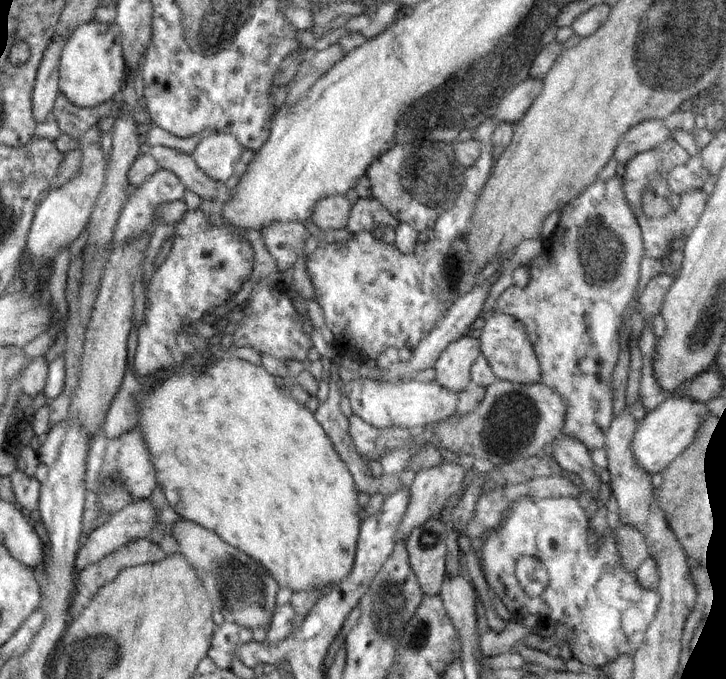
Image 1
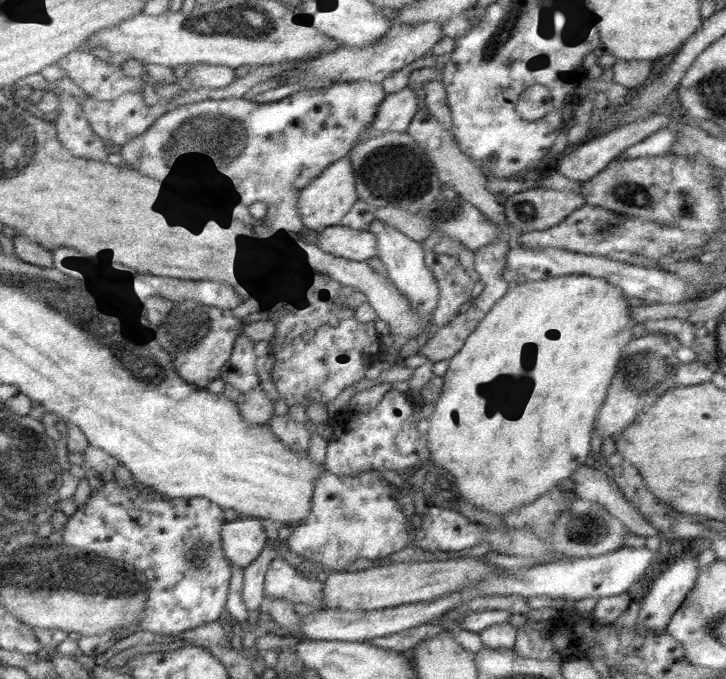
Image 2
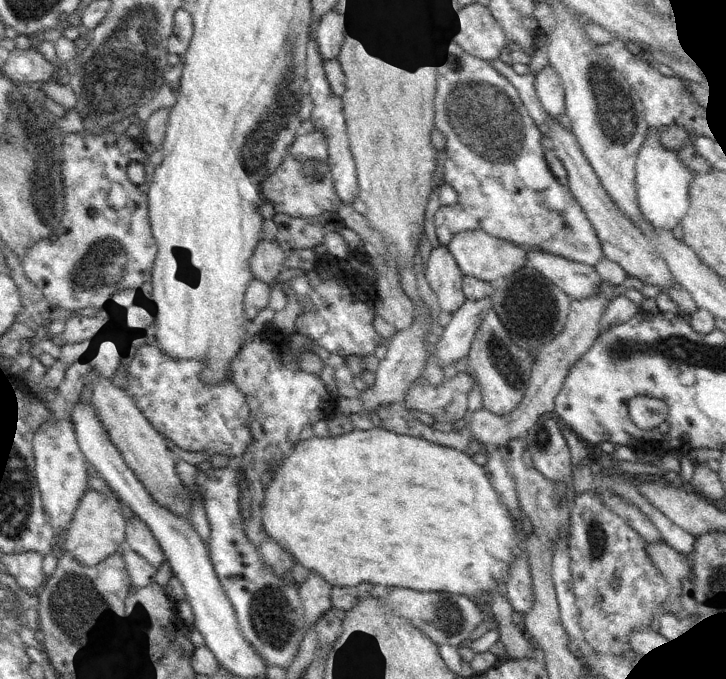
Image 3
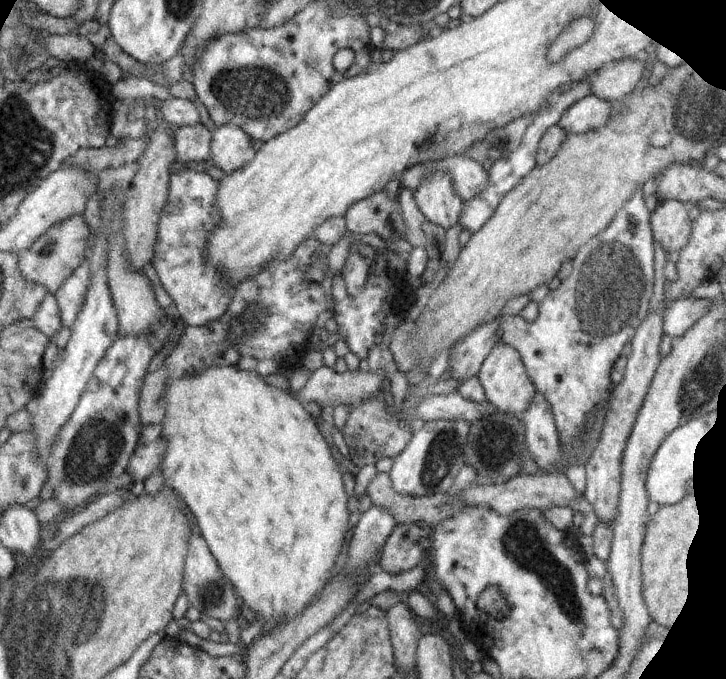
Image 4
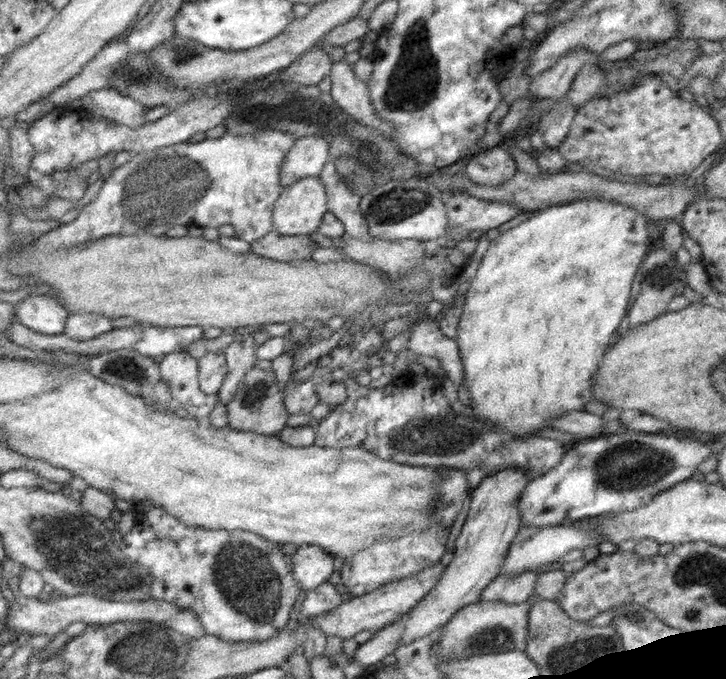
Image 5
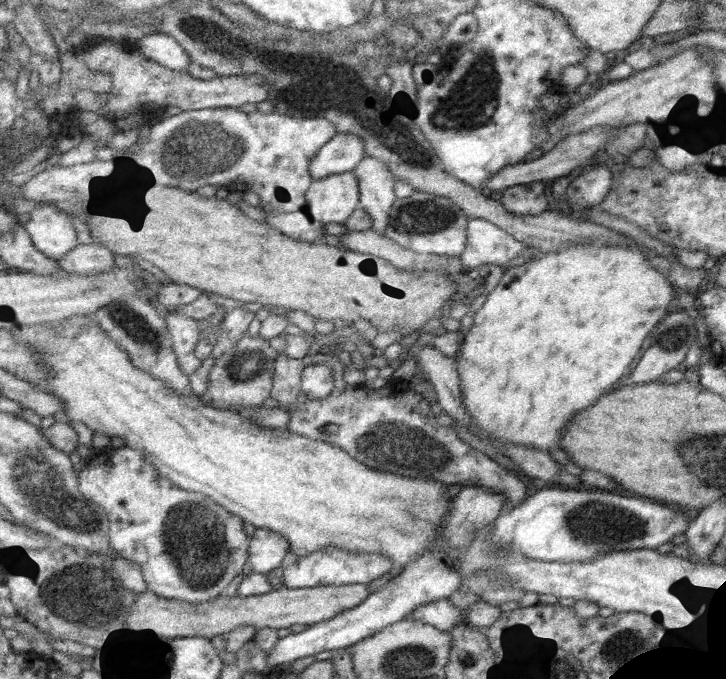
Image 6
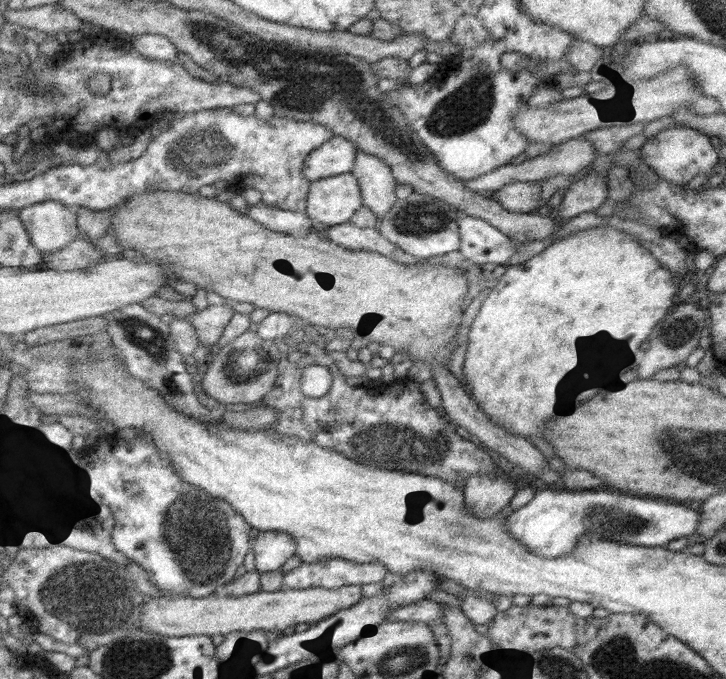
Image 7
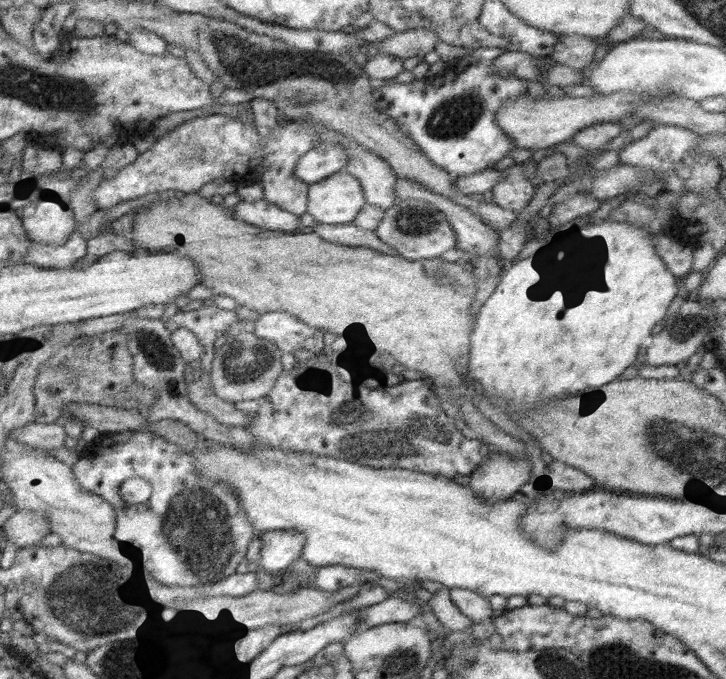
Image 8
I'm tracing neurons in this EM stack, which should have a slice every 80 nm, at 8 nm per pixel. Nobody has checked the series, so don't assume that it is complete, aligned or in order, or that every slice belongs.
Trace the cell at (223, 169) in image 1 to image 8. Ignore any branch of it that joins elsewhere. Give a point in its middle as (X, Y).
(280, 549)

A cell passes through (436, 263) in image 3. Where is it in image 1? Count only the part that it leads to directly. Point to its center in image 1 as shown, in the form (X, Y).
(452, 371)

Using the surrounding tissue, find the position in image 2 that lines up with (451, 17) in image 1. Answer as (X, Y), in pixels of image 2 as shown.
(29, 360)

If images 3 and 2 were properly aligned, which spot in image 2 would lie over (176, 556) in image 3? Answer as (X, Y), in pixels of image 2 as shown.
(495, 593)

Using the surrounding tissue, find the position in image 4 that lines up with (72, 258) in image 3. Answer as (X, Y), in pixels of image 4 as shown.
(236, 65)

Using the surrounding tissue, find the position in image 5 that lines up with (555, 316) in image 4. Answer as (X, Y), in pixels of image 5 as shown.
(219, 211)

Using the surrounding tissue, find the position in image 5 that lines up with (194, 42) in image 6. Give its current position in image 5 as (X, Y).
(130, 89)

